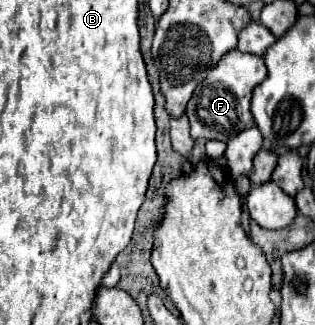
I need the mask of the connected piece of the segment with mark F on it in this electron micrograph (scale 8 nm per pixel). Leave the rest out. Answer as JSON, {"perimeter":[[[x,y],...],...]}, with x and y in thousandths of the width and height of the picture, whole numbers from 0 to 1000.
{"perimeter":[[[759,154],[721,160],[702,191],[657,228],[657,240],[625,265],[613,302],[594,320],[594,363],[606,375],[606,425],[613,431],[727,431],[740,412],[778,400],[778,388],[803,388],[803,357],[790,338],[790,314],[803,295],[803,271],[848,240],[848,209],[829,172],[771,166]]]}

